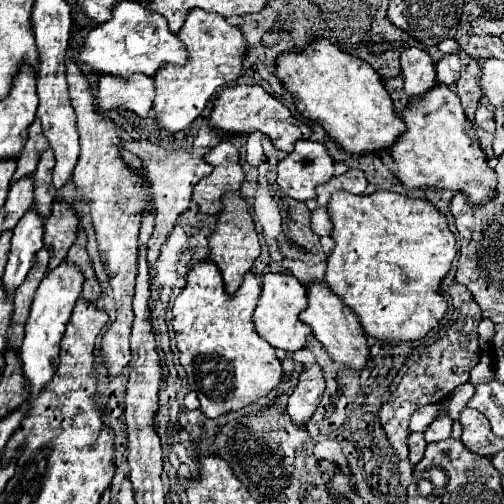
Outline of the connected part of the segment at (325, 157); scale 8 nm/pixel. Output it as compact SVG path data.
M300 139L294 151L278 163L278 185L296 201L316 199L316 185L334 175L332 165L334 161L324 143Z

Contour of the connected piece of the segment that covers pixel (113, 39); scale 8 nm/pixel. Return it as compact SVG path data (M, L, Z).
M118 1L112 7L112 17L106 23L96 25L86 35L78 51L80 63L86 63L100 73L112 73L120 77L130 77L134 73L154 75L160 65L184 65L186 59L186 49L182 41L168 29L168 21L164 21L164 17L158 13L148 13L148 9L136 1Z

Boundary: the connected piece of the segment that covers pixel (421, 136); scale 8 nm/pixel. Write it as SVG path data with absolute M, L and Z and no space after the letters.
M434 83L424 97L412 97L404 109L398 111L406 131L390 147L396 163L394 175L408 187L440 187L462 191L474 203L484 203L494 193L496 175L486 165L486 155L478 145L476 131L466 119L458 95L444 83Z

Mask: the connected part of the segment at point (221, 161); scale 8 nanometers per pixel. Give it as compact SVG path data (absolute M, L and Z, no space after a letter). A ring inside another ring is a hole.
M222 139L218 141L206 155L204 159L214 165L214 171L206 175L196 187L192 199L198 203L202 213L216 215L222 211L222 195L226 189L238 191L240 183L244 179L244 173L240 169L240 155L236 153L236 147L228 141Z

